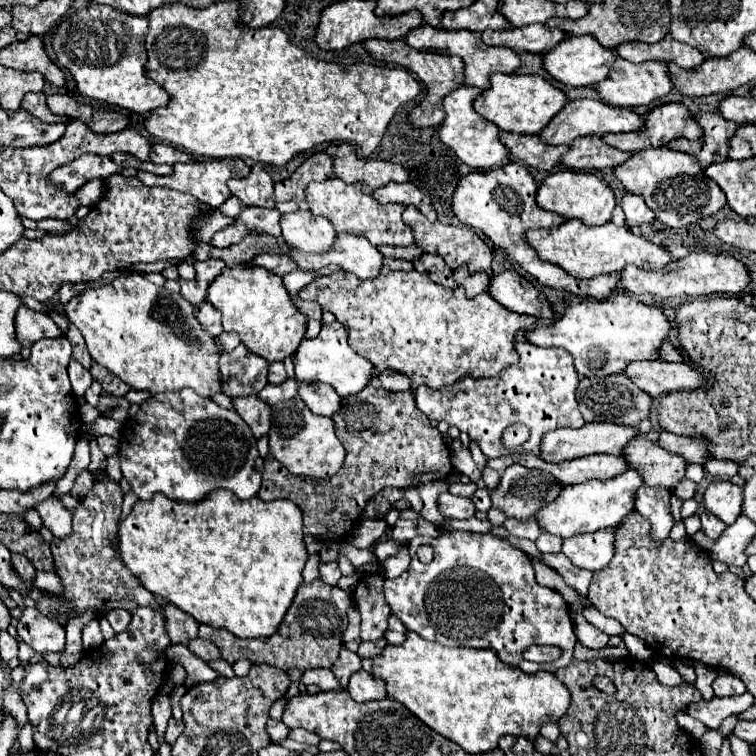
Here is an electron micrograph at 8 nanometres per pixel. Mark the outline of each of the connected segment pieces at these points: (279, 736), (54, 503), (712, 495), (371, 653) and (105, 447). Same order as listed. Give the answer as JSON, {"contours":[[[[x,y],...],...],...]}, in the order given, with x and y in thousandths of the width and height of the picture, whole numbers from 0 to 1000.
{"contours":[[[[360,951],[354,954],[352,964],[354,964],[354,972],[357,972],[357,980],[360,980],[360,983],[376,980],[376,978],[381,975],[381,967],[384,967],[373,954],[360,954]]],[[[63,657],[53,668],[48,668],[48,676],[56,684],[58,697],[63,697],[71,710],[87,713],[95,705],[95,679],[82,668],[79,660]]],[[[947,636],[931,652],[931,671],[960,694],[968,694],[981,679],[981,665],[981,644],[971,642],[968,636]]],[[[500,845],[500,848],[479,848],[474,866],[479,872],[495,872],[497,866],[503,866],[503,861],[508,861],[508,856],[513,853],[511,845]]],[[[135,575],[135,578],[130,578],[130,591],[132,591],[132,597],[135,597],[140,604],[153,602],[153,599],[156,599],[156,581],[143,578],[143,575]]]]}

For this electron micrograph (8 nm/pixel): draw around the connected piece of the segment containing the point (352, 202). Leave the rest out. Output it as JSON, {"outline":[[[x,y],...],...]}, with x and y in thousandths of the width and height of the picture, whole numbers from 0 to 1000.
{"outline":[[[439,234],[439,237],[426,239],[426,242],[413,239],[405,247],[405,266],[410,271],[410,279],[415,284],[431,287],[442,298],[442,303],[447,308],[479,311],[497,327],[500,324],[521,324],[521,327],[548,324],[545,300],[540,300],[532,292],[534,271],[529,271],[529,269],[516,269],[516,271],[497,269],[492,263],[492,258],[481,255],[479,250],[481,250],[481,242],[463,242],[463,245],[458,245],[447,234]]]}

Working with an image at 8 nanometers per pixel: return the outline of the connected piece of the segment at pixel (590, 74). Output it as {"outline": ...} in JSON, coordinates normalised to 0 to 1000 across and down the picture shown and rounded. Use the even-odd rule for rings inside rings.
{"outline":[[[770,46],[770,49],[749,49],[746,54],[738,57],[735,65],[730,65],[728,70],[722,70],[720,75],[720,89],[722,94],[757,115],[770,115],[770,112],[786,112],[802,104],[802,91],[817,78],[815,65],[812,62],[794,62],[794,57],[788,57],[788,52],[783,52],[783,46]]]}

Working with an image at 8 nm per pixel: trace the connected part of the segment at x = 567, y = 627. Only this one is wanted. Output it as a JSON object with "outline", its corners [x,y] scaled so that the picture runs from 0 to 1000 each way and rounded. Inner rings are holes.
{"outline":[[[579,697],[579,700],[587,702],[579,713],[548,710],[540,721],[545,737],[540,755],[534,755],[524,766],[508,769],[511,795],[519,811],[529,816],[532,824],[540,829],[540,835],[548,835],[558,845],[577,848],[587,856],[653,858],[667,877],[698,890],[709,890],[717,885],[735,890],[738,885],[751,882],[751,877],[757,877],[759,872],[759,853],[762,853],[762,840],[757,832],[751,800],[741,784],[709,771],[701,737],[651,705],[635,708],[635,705],[601,702],[595,697]],[[558,721],[569,721],[574,726],[574,739],[569,745],[558,745],[550,734],[553,724]],[[704,853],[738,853],[743,856],[746,864],[738,874],[730,877],[704,877],[690,869],[690,864]]]}

